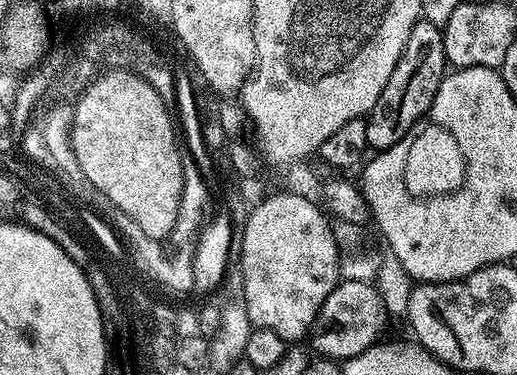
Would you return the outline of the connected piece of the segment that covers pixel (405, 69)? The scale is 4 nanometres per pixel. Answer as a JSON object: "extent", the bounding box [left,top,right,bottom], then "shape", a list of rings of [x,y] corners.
{"extent":[366,20,446,151],"shape":[[[417,20],[414,28],[410,28],[410,40],[406,40],[406,48],[394,68],[390,72],[390,80],[386,80],[386,88],[382,88],[382,96],[378,96],[378,104],[366,116],[368,127],[366,128],[366,140],[373,151],[388,150],[398,140],[402,140],[412,132],[413,126],[425,117],[427,110],[432,107],[434,96],[442,84],[446,73],[444,61],[444,31],[427,20]]]}

